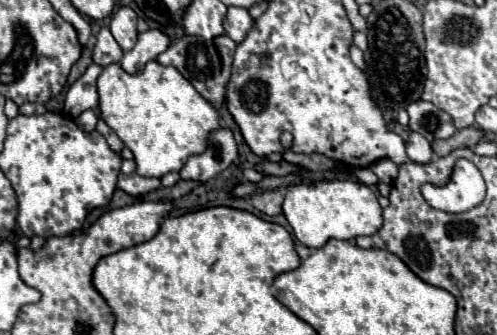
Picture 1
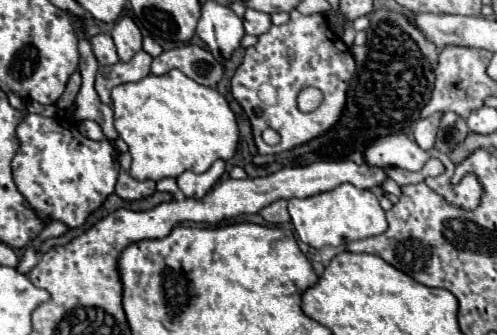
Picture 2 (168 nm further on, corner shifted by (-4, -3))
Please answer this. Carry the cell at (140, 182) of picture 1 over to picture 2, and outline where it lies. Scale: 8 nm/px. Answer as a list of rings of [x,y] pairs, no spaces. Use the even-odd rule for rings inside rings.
[[[128,152],[120,154],[118,156],[120,160],[120,176],[118,176],[118,182],[116,182],[116,194],[124,200],[140,200],[140,198],[146,198],[146,196],[152,196],[156,192],[156,182],[152,180],[136,180],[130,176],[130,166],[132,166],[132,158]]]

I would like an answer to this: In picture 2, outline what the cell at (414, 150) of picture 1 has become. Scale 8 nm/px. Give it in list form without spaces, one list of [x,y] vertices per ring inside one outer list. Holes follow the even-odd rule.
[[[440,112],[418,120],[414,126],[414,140],[422,150],[432,150],[434,148],[434,140],[436,140],[436,130],[438,130],[438,122],[440,122]]]

